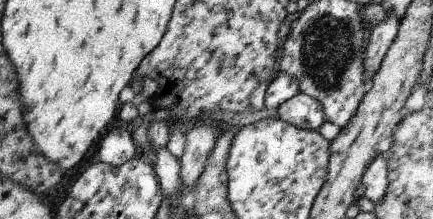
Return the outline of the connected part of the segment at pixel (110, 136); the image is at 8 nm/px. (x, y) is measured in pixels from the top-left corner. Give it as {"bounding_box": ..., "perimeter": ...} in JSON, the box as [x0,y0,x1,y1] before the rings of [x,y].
{"bounding_box":[97,129,137,167],"perimeter":[[[113,129],[98,144],[97,161],[118,167],[137,154],[130,130]]]}

